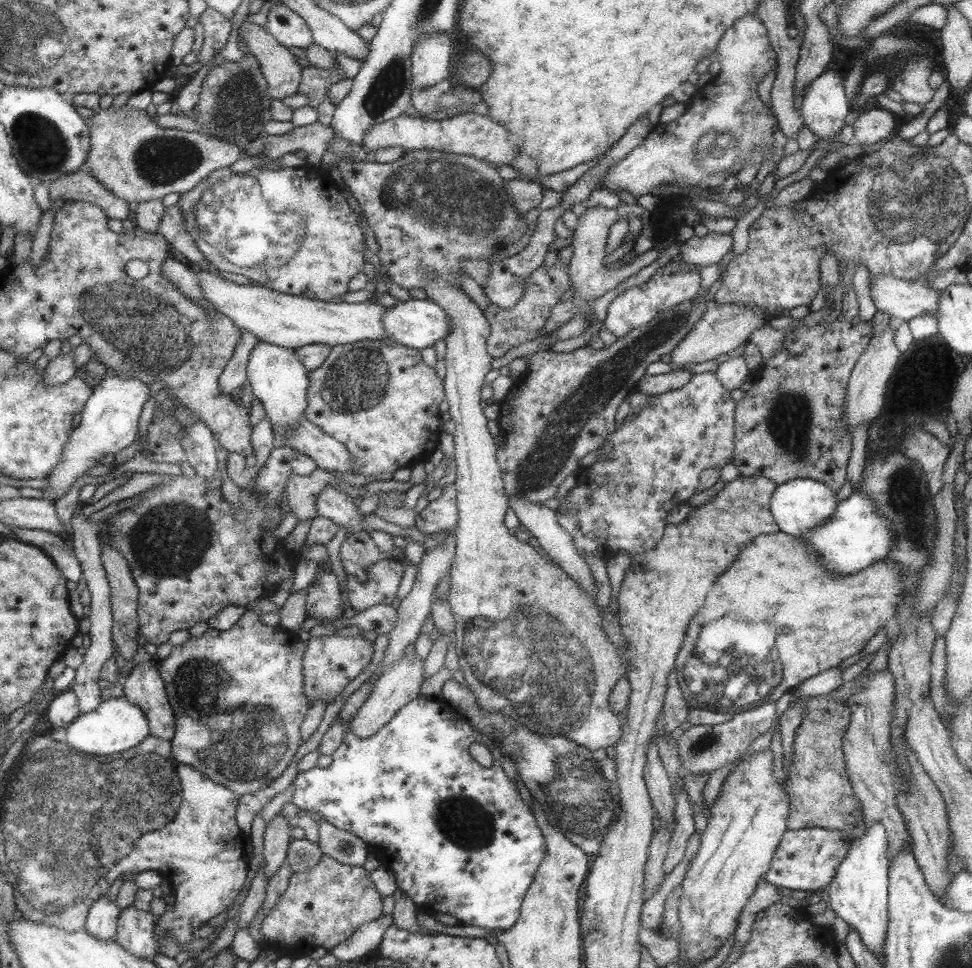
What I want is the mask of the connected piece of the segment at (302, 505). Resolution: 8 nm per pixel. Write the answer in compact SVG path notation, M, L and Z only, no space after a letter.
M316 468L314 473L308 476L293 474L287 478L285 496L294 516L298 518L298 525L304 521L314 520L318 516L316 499L320 491L332 485L335 489L347 492L352 498L361 496L362 486L344 484L336 478L334 473L328 473L321 468Z

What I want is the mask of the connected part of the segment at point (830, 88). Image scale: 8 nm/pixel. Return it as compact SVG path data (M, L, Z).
M824 71L807 86L800 115L803 124L823 140L832 142L850 112L844 85L844 78L838 72Z

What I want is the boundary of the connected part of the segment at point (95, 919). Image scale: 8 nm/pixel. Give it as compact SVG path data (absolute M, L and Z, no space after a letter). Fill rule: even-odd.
M102 897L90 911L88 931L98 937L100 941L116 941L123 911L118 902Z

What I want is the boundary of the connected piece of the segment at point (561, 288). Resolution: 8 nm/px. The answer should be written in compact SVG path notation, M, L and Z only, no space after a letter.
M558 259L553 266L540 265L525 282L522 298L509 309L500 308L490 302L483 310L488 317L490 334L486 339L486 348L492 353L493 358L502 358L507 352L517 346L536 340L542 334L544 324L548 322L552 308L560 302L562 294L571 287L572 277L568 276L569 265L560 262Z

